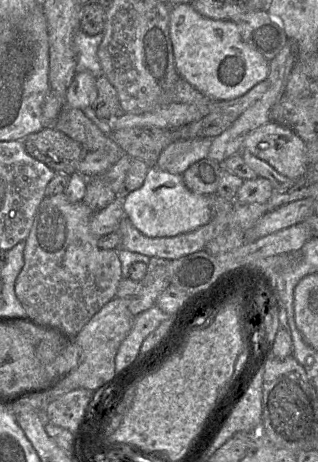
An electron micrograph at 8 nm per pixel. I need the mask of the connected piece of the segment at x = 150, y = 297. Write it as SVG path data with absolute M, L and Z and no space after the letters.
M150 257L146 275L139 281L121 279L116 297L122 299L134 316L155 305L158 296L170 285L169 261Z

